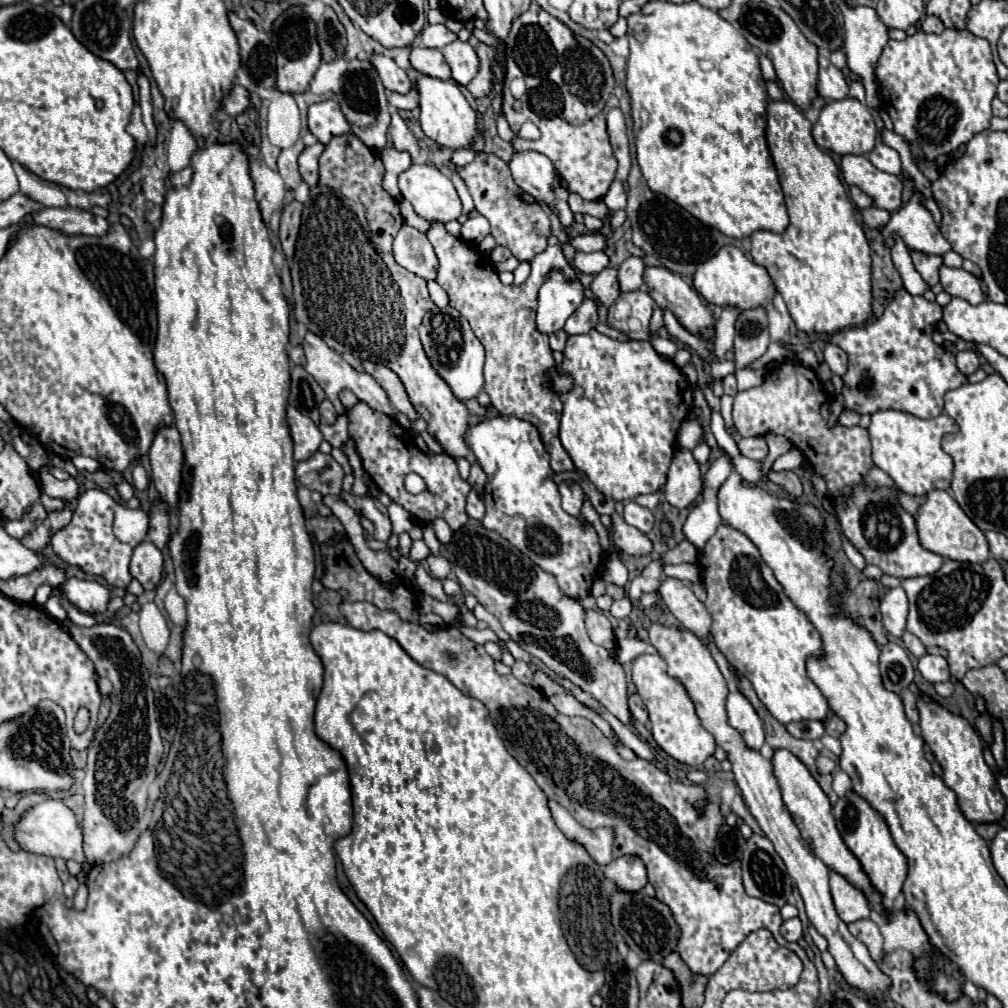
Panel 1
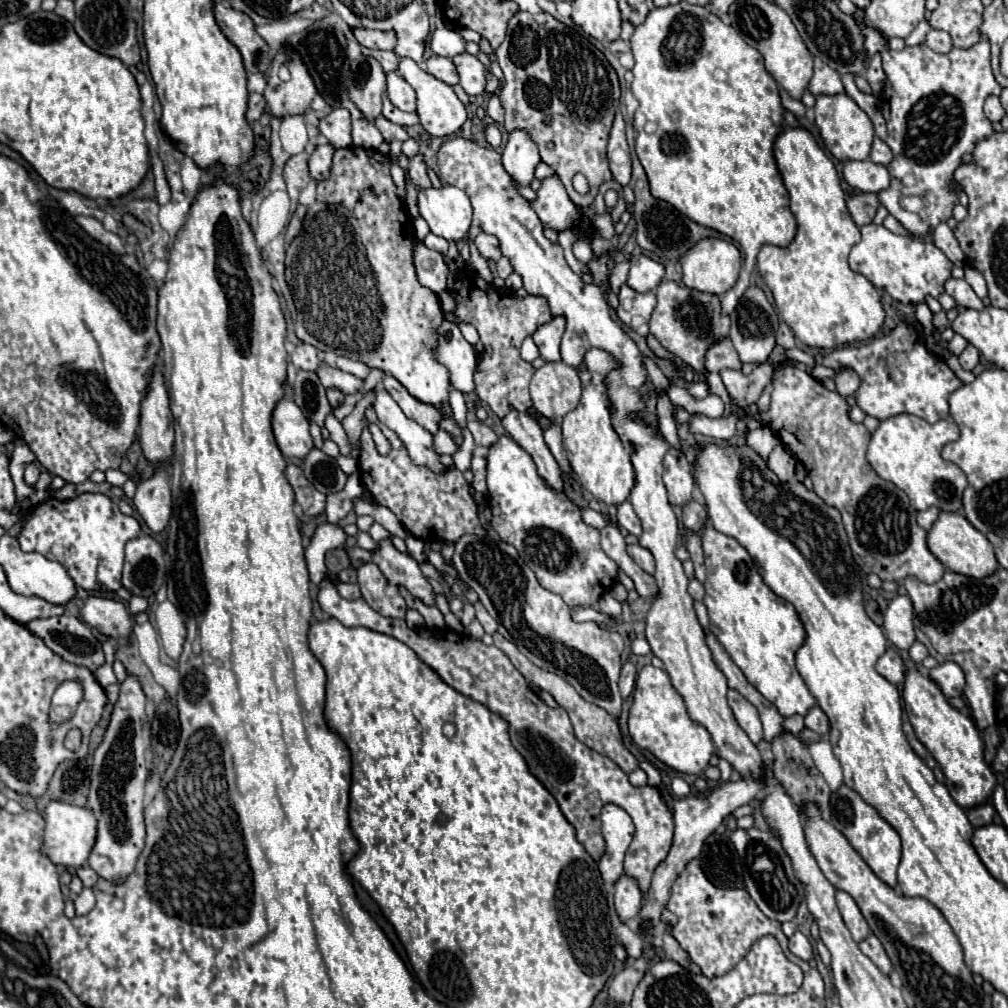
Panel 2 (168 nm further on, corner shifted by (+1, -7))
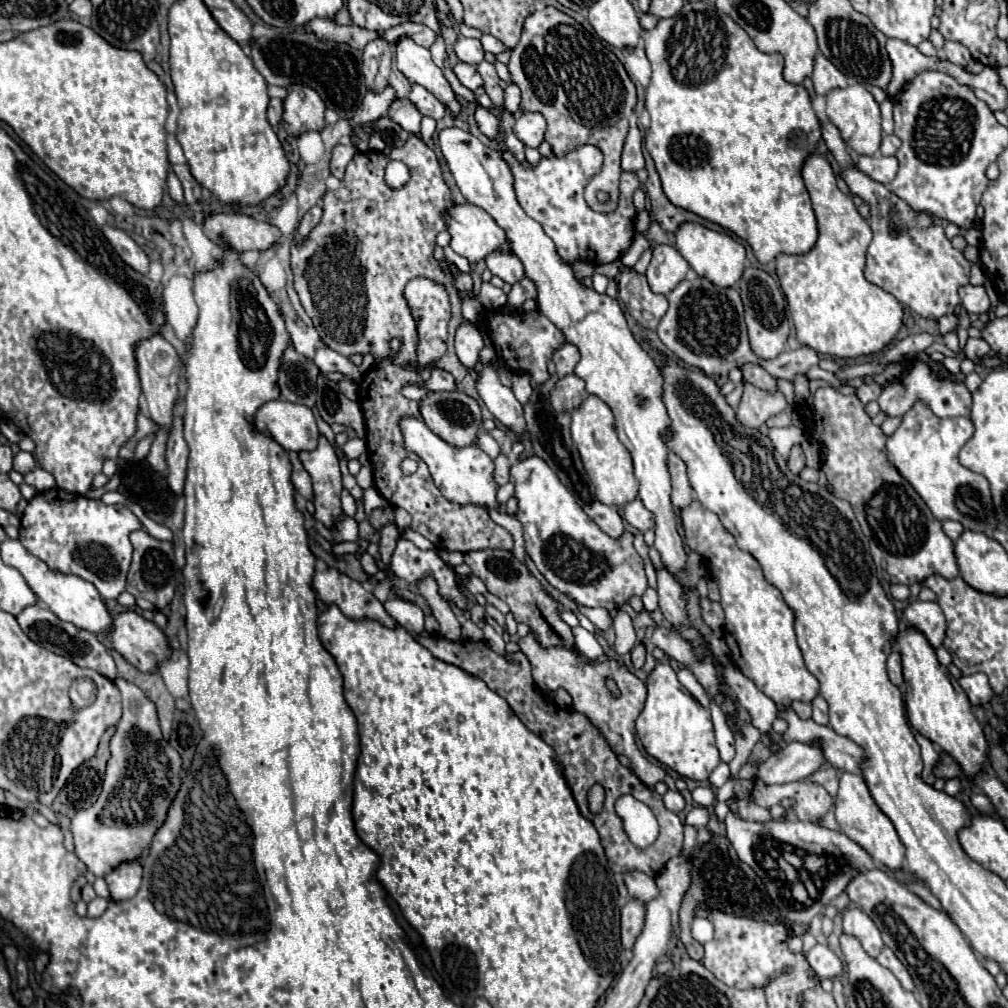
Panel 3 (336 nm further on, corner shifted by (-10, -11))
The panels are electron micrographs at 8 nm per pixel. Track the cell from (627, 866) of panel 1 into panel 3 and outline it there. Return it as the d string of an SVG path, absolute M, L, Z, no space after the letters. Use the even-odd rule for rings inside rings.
M629 900L621 910L621 944L633 948L635 938L641 934L645 918L645 906L639 900Z

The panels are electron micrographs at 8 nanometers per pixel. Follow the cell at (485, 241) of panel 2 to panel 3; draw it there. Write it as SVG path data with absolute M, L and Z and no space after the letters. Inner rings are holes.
M493 252L485 258L485 262L487 262L487 268L507 284L515 284L521 278L525 278L525 268L515 254Z

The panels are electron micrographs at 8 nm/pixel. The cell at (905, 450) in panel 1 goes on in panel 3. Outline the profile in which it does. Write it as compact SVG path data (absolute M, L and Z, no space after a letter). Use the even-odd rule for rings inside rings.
M917 400L917 404L913 404L913 408L903 416L895 434L889 436L887 450L891 464L909 480L939 522L957 520L971 532L993 532L999 528L999 522L993 512L989 482L985 476L961 466L957 458L959 450L973 436L973 430L973 422L969 418L939 418L923 400Z

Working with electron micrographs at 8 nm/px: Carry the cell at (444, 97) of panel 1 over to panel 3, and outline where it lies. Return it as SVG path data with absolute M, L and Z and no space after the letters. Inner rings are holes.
M401 36L401 40L397 40L393 50L395 50L397 68L405 74L405 78L411 84L421 84L423 88L433 92L451 112L455 114L459 112L455 92L445 80L441 68L433 64L431 52L427 48L415 44L413 40L409 40L409 36Z

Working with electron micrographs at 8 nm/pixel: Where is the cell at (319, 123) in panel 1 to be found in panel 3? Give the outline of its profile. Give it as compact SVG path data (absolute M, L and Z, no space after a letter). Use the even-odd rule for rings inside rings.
M385 86L383 92L373 92L369 90L363 98L363 104L357 108L355 116L353 116L353 124L355 124L355 138L359 138L359 142L355 144L359 148L359 152L367 152L369 146L367 146L367 134L361 130L361 126L381 118L383 114L387 114L389 110L389 104L395 100L395 90L391 86Z

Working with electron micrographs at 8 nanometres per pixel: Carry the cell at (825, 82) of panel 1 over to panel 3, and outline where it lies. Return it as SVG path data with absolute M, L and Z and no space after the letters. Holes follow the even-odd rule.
M817 52L817 56L815 56L811 78L813 78L813 86L815 86L817 94L827 94L833 88L847 86L847 78L821 52Z

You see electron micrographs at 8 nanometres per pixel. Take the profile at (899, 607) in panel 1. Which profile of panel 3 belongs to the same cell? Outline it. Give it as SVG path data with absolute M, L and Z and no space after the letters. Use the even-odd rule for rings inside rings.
M915 600L903 612L903 622L907 626L919 628L927 636L927 640L931 642L933 648L939 648L943 644L943 638L945 638L945 616L943 616L939 604Z

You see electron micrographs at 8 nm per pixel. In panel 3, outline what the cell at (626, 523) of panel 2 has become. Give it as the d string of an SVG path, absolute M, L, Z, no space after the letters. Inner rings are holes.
M635 498L633 502L629 502L629 504L625 506L623 518L625 518L633 528L637 528L637 530L641 530L641 532L647 532L647 530L651 530L651 528L655 526L653 514L641 504L639 498Z

